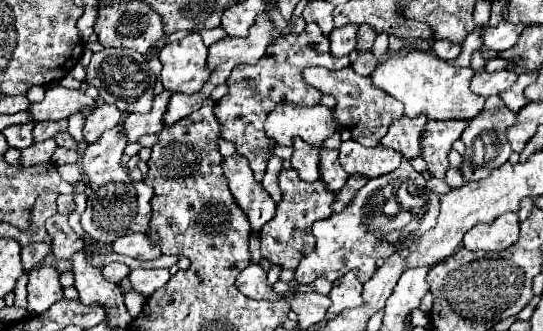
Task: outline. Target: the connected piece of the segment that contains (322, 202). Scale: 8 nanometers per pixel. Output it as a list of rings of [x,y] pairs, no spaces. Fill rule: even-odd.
[[[283,168],[279,172],[279,188],[283,192],[283,200],[277,204],[277,214],[259,232],[261,254],[273,264],[281,264],[287,270],[295,270],[299,262],[315,250],[315,238],[311,234],[311,226],[313,222],[331,216],[331,204],[335,200],[335,194],[329,192],[321,180],[311,184],[299,180],[297,172],[291,168]]]

